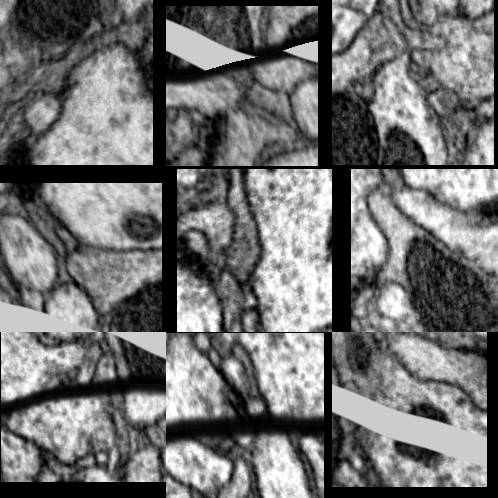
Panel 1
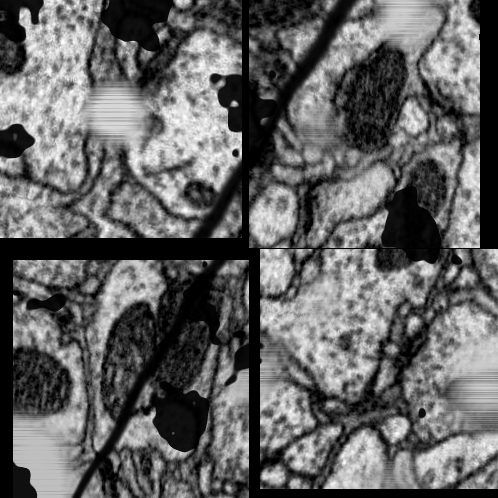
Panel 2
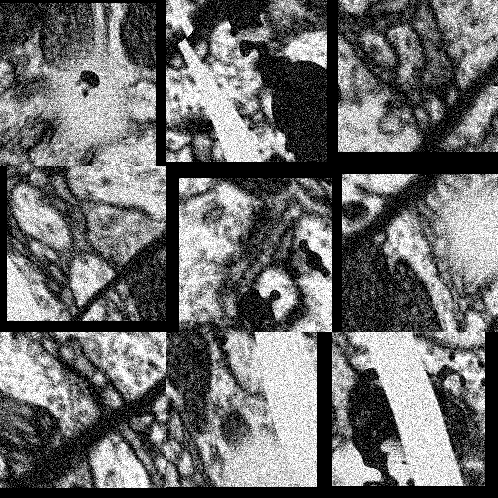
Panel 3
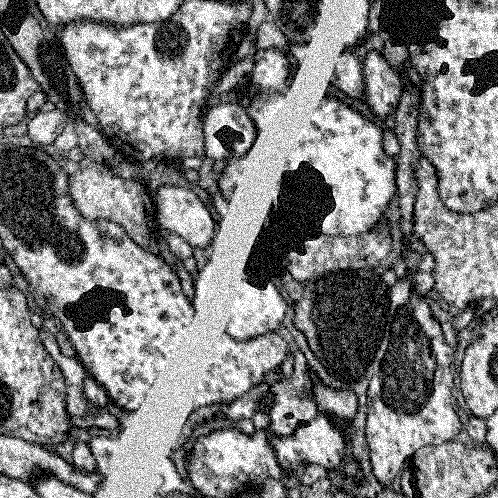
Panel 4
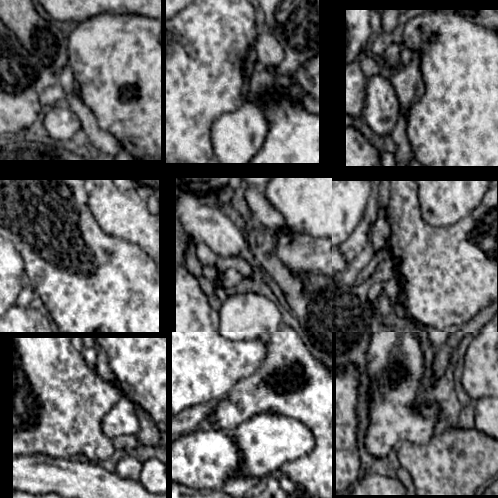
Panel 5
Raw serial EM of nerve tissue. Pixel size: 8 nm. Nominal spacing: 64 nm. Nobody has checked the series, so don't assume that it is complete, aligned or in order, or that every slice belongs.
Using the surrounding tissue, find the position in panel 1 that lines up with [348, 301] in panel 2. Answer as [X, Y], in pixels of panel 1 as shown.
[297, 354]

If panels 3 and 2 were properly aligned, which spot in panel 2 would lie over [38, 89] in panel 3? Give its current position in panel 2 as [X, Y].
[130, 438]

